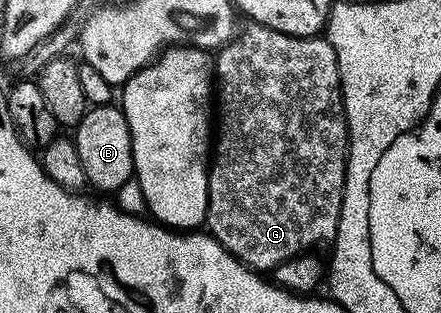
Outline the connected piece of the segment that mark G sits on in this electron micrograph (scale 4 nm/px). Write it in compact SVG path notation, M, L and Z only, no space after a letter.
M250 21L236 31L233 37L215 54L215 141L211 146L209 163L209 203L205 213L208 233L218 244L227 248L244 266L258 272L271 272L279 264L297 254L317 248L320 242L332 243L337 236L341 219L341 201L345 195L345 169L349 163L349 125L345 119L345 100L341 97L341 73L335 48L328 37L300 38Z

